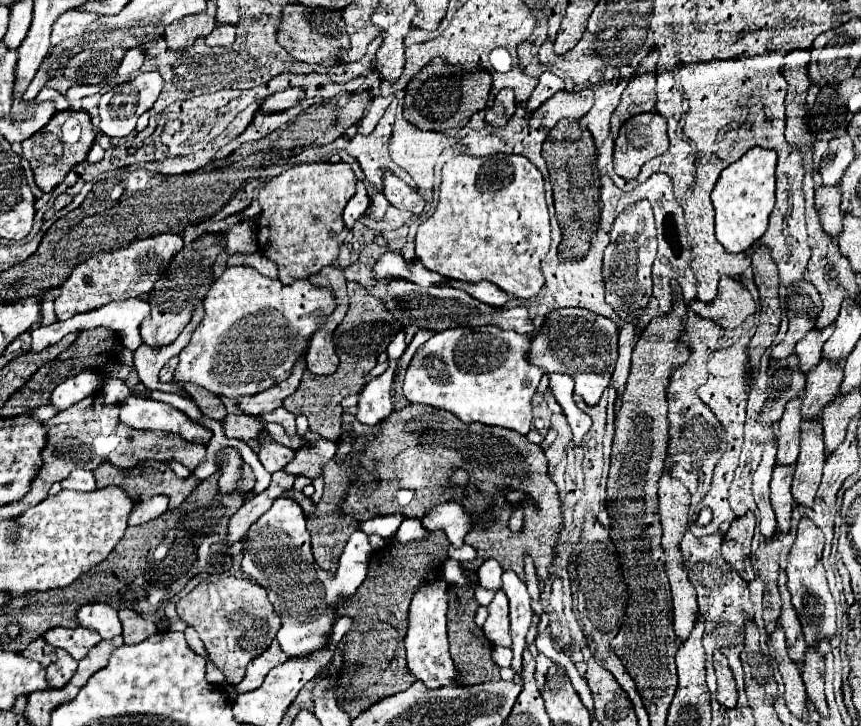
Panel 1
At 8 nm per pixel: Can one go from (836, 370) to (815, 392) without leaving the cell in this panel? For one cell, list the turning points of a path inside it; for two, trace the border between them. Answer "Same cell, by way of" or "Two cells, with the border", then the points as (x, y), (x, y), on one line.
Same cell, by way of (826, 388)

